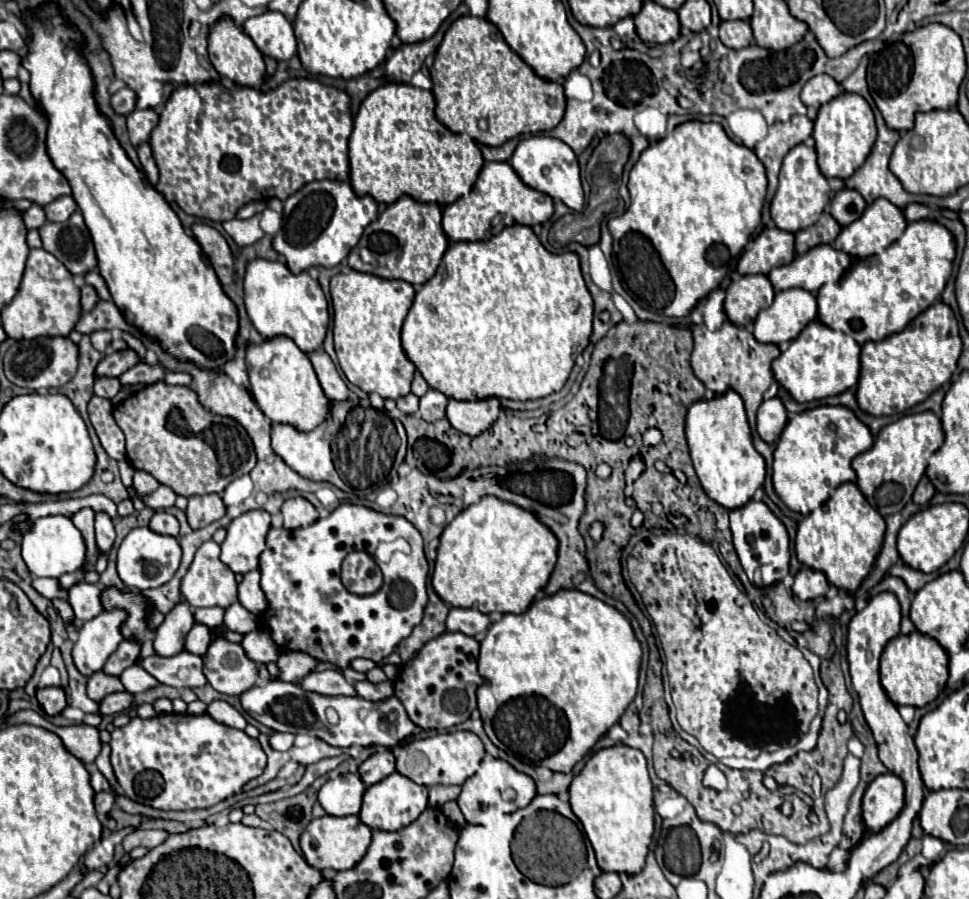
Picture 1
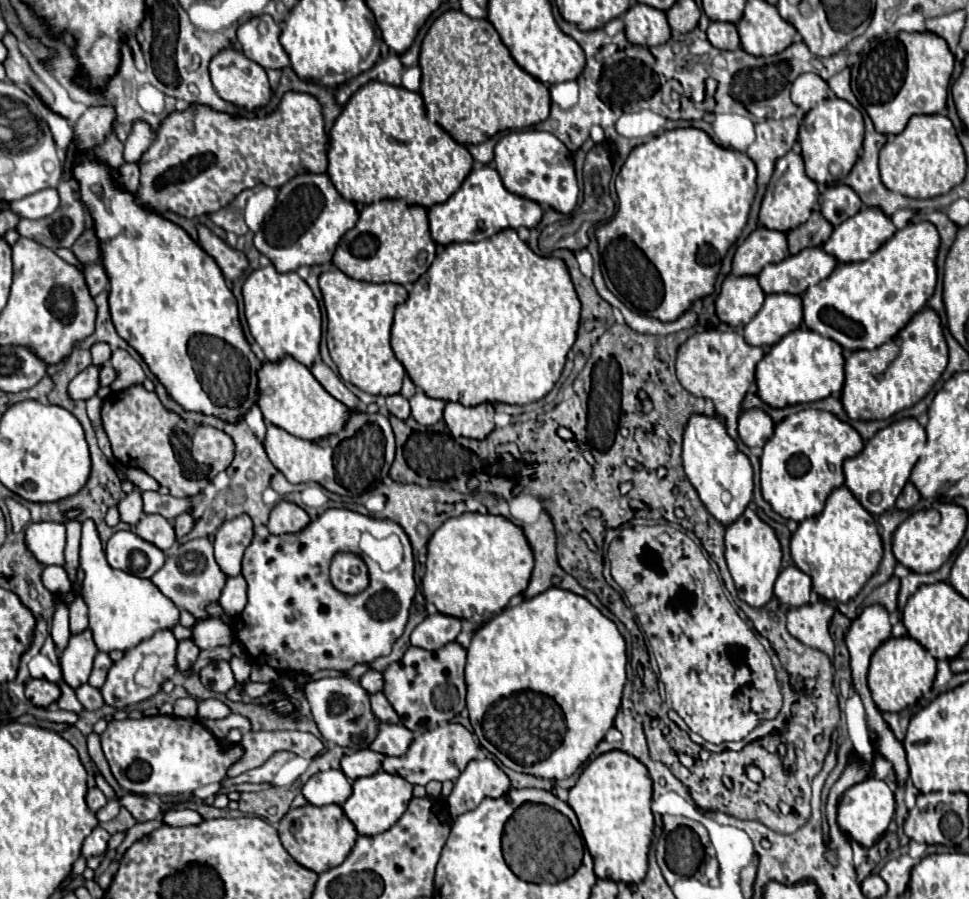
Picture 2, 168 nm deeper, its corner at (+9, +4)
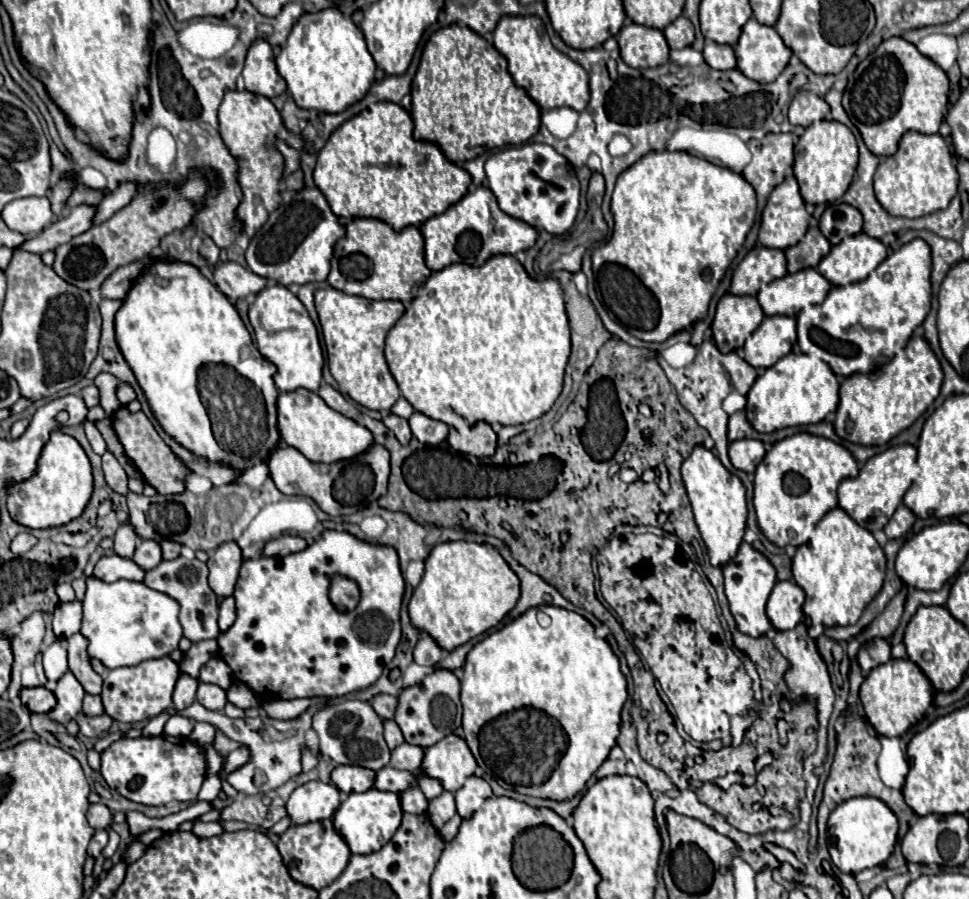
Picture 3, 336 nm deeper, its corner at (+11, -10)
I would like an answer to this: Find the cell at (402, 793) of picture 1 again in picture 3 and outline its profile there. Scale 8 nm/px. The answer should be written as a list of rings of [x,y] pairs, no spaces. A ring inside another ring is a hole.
[[[374,787],[364,793],[350,793],[334,813],[334,829],[342,835],[352,853],[374,853],[392,839],[400,827],[402,811],[398,793],[376,791]]]

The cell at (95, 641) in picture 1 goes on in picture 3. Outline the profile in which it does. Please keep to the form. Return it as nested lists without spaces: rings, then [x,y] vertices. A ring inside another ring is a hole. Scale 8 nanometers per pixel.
[[[68,671],[58,681],[58,687],[56,687],[54,695],[56,695],[58,703],[52,711],[48,711],[48,717],[56,723],[66,725],[68,721],[72,721],[80,713],[82,699],[84,699],[84,689],[80,687],[80,683],[76,683],[76,677]]]

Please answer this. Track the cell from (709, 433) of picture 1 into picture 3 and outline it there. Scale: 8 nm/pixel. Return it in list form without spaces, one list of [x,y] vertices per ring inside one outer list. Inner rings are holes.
[[[696,447],[692,455],[682,463],[682,477],[686,491],[694,509],[694,519],[700,529],[702,541],[708,549],[710,563],[714,567],[724,567],[736,553],[746,529],[746,489],[738,477],[724,469],[712,451],[706,447]]]

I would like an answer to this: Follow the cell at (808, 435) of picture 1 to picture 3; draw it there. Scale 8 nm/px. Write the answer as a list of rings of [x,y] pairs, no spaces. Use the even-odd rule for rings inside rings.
[[[798,433],[774,443],[754,473],[752,501],[760,531],[776,547],[804,545],[814,525],[838,507],[836,489],[840,481],[856,475],[858,463],[852,453],[830,439]]]

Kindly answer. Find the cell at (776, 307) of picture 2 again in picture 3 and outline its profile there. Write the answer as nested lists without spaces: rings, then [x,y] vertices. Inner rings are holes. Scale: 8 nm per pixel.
[[[764,317],[760,327],[744,345],[744,359],[756,369],[772,367],[780,357],[792,351],[796,343],[796,321],[792,317]]]

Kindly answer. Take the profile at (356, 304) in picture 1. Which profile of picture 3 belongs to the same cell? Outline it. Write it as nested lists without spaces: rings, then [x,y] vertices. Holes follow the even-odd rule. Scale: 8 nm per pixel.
[[[332,287],[318,289],[314,293],[314,303],[322,325],[328,367],[340,393],[368,409],[390,411],[400,397],[400,389],[386,365],[384,341],[388,331],[404,313],[404,305],[400,301],[372,301],[358,295],[346,295]]]

